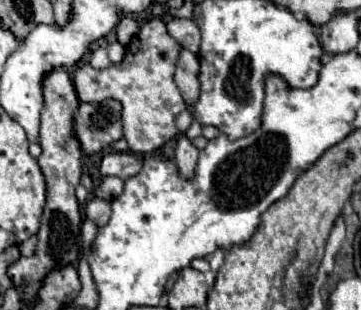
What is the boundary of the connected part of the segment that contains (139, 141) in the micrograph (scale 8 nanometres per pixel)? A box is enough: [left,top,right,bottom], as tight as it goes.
[73,18,187,154]

